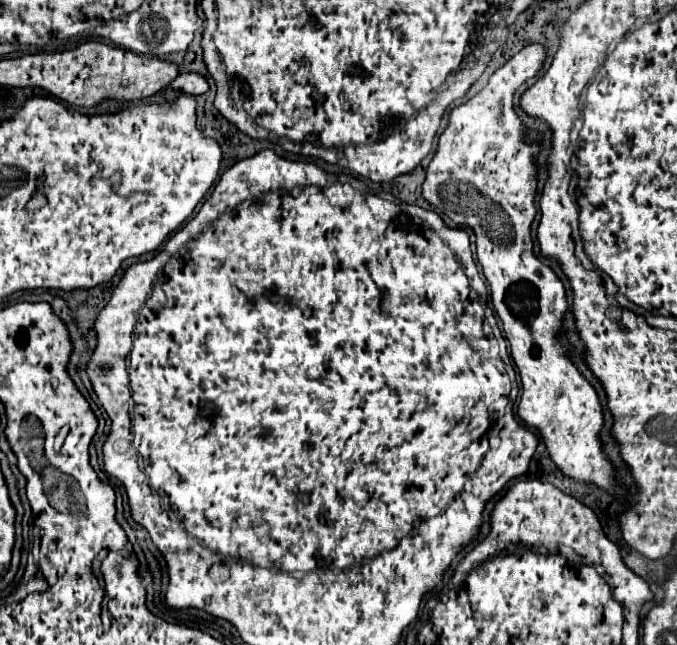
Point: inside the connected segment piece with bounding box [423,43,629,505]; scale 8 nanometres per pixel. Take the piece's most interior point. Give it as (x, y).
(482, 176)

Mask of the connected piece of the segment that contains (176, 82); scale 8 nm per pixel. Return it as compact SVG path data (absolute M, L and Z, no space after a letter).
M189 71L189 73L179 73L177 79L173 79L171 87L179 93L187 93L187 95L201 95L209 89L207 79L201 73Z

